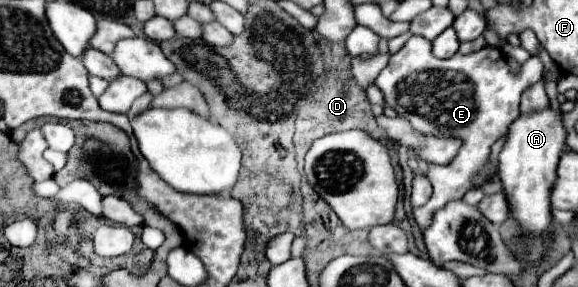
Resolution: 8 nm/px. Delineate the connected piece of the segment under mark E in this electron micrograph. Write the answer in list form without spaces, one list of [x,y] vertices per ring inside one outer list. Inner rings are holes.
[[[411,36],[407,44],[391,56],[375,80],[385,96],[385,104],[409,120],[419,134],[463,140],[455,160],[449,164],[429,164],[427,176],[433,184],[433,196],[427,204],[413,210],[421,230],[429,226],[431,214],[437,208],[443,208],[449,200],[463,198],[475,188],[475,178],[489,164],[491,146],[505,136],[509,124],[519,116],[523,90],[541,78],[543,62],[539,56],[531,56],[519,74],[511,74],[505,56],[497,48],[485,46],[467,56],[455,54],[451,60],[441,60],[431,52],[431,42],[423,36]]]

